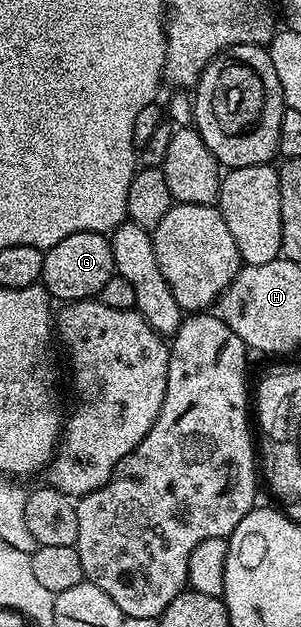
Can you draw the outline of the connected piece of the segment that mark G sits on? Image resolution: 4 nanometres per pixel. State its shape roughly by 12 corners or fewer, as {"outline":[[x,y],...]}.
{"outline":[[73,232],[45,251],[41,285],[63,304],[113,277],[107,234]]}

